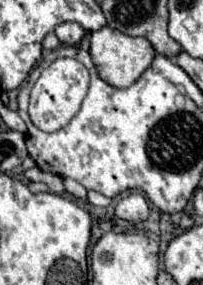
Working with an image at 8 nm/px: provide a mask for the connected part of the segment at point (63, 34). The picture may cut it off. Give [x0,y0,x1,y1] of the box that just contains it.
[54,23,84,45]

